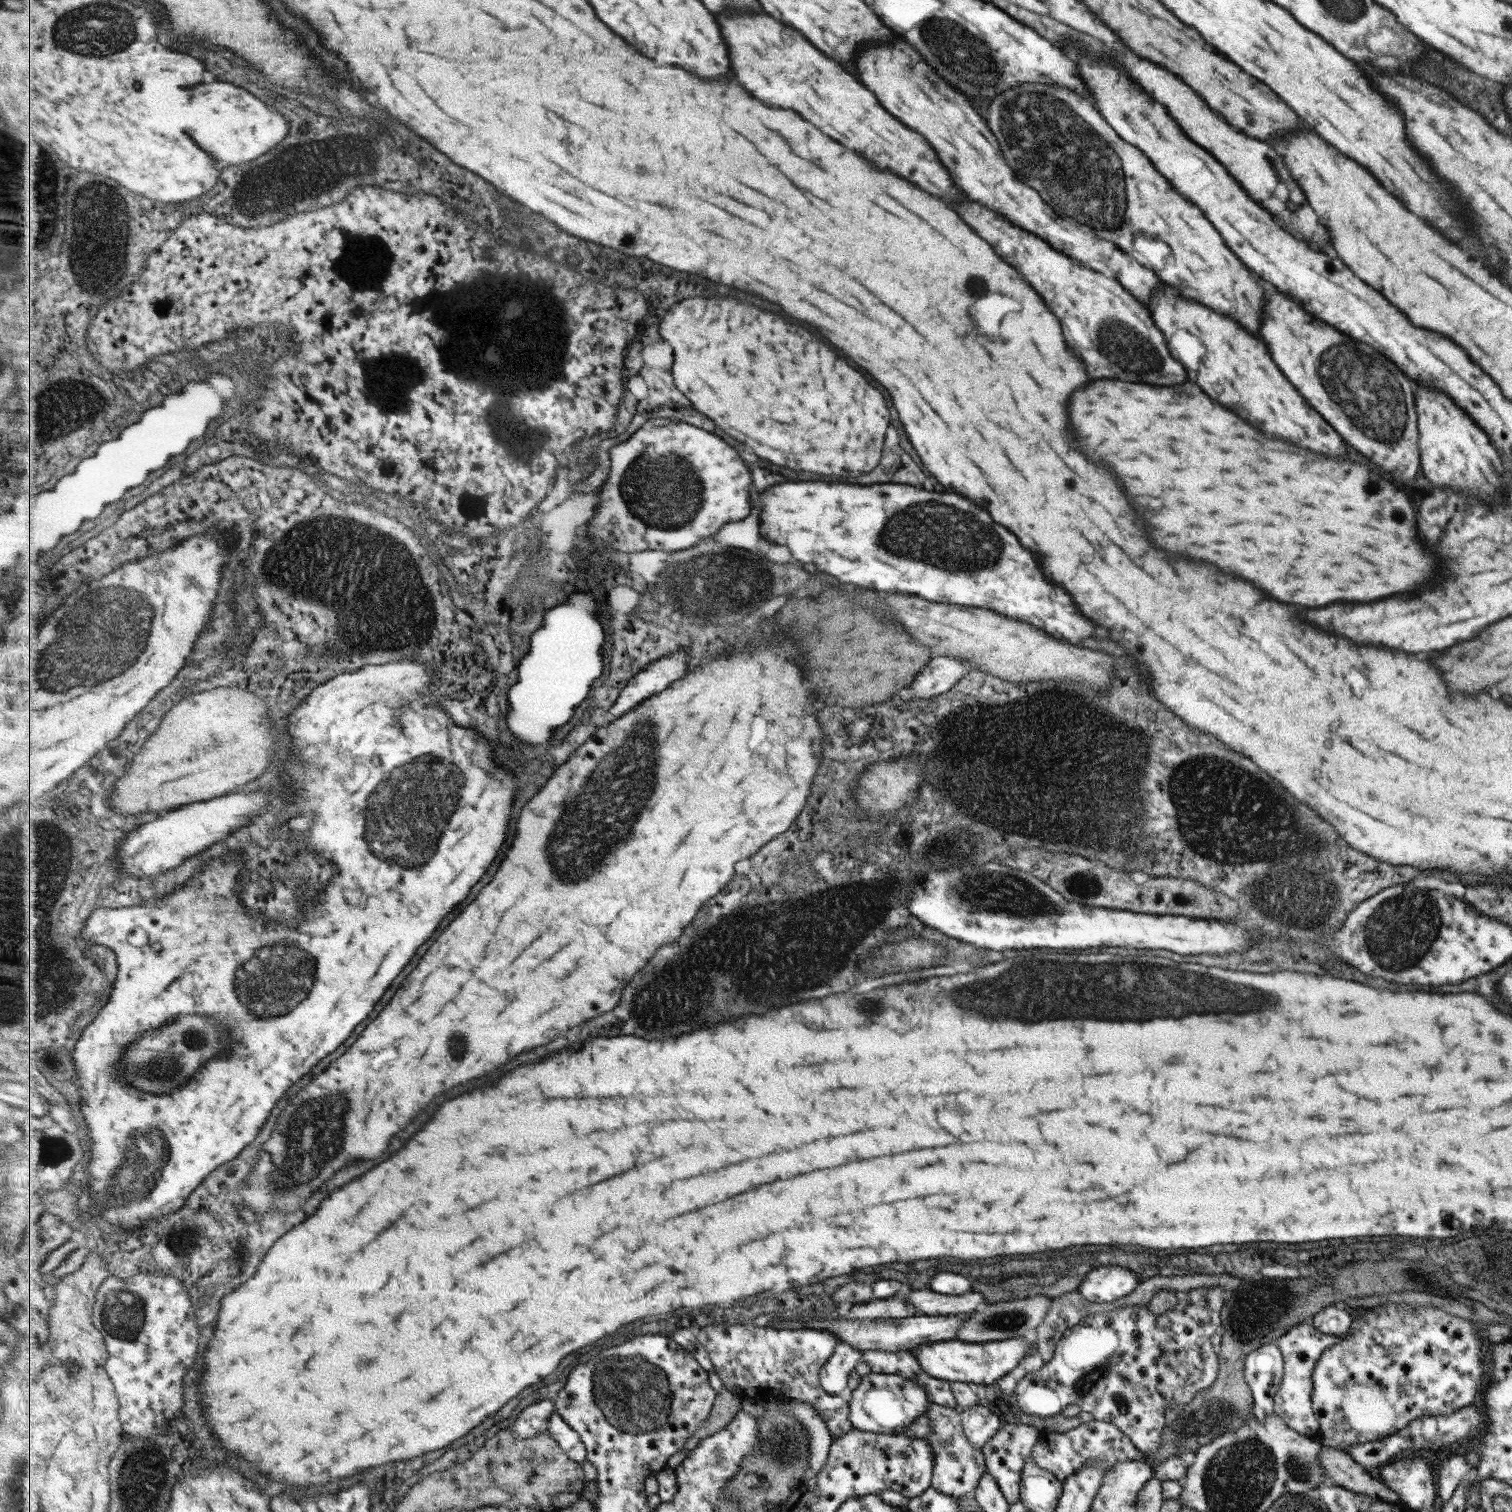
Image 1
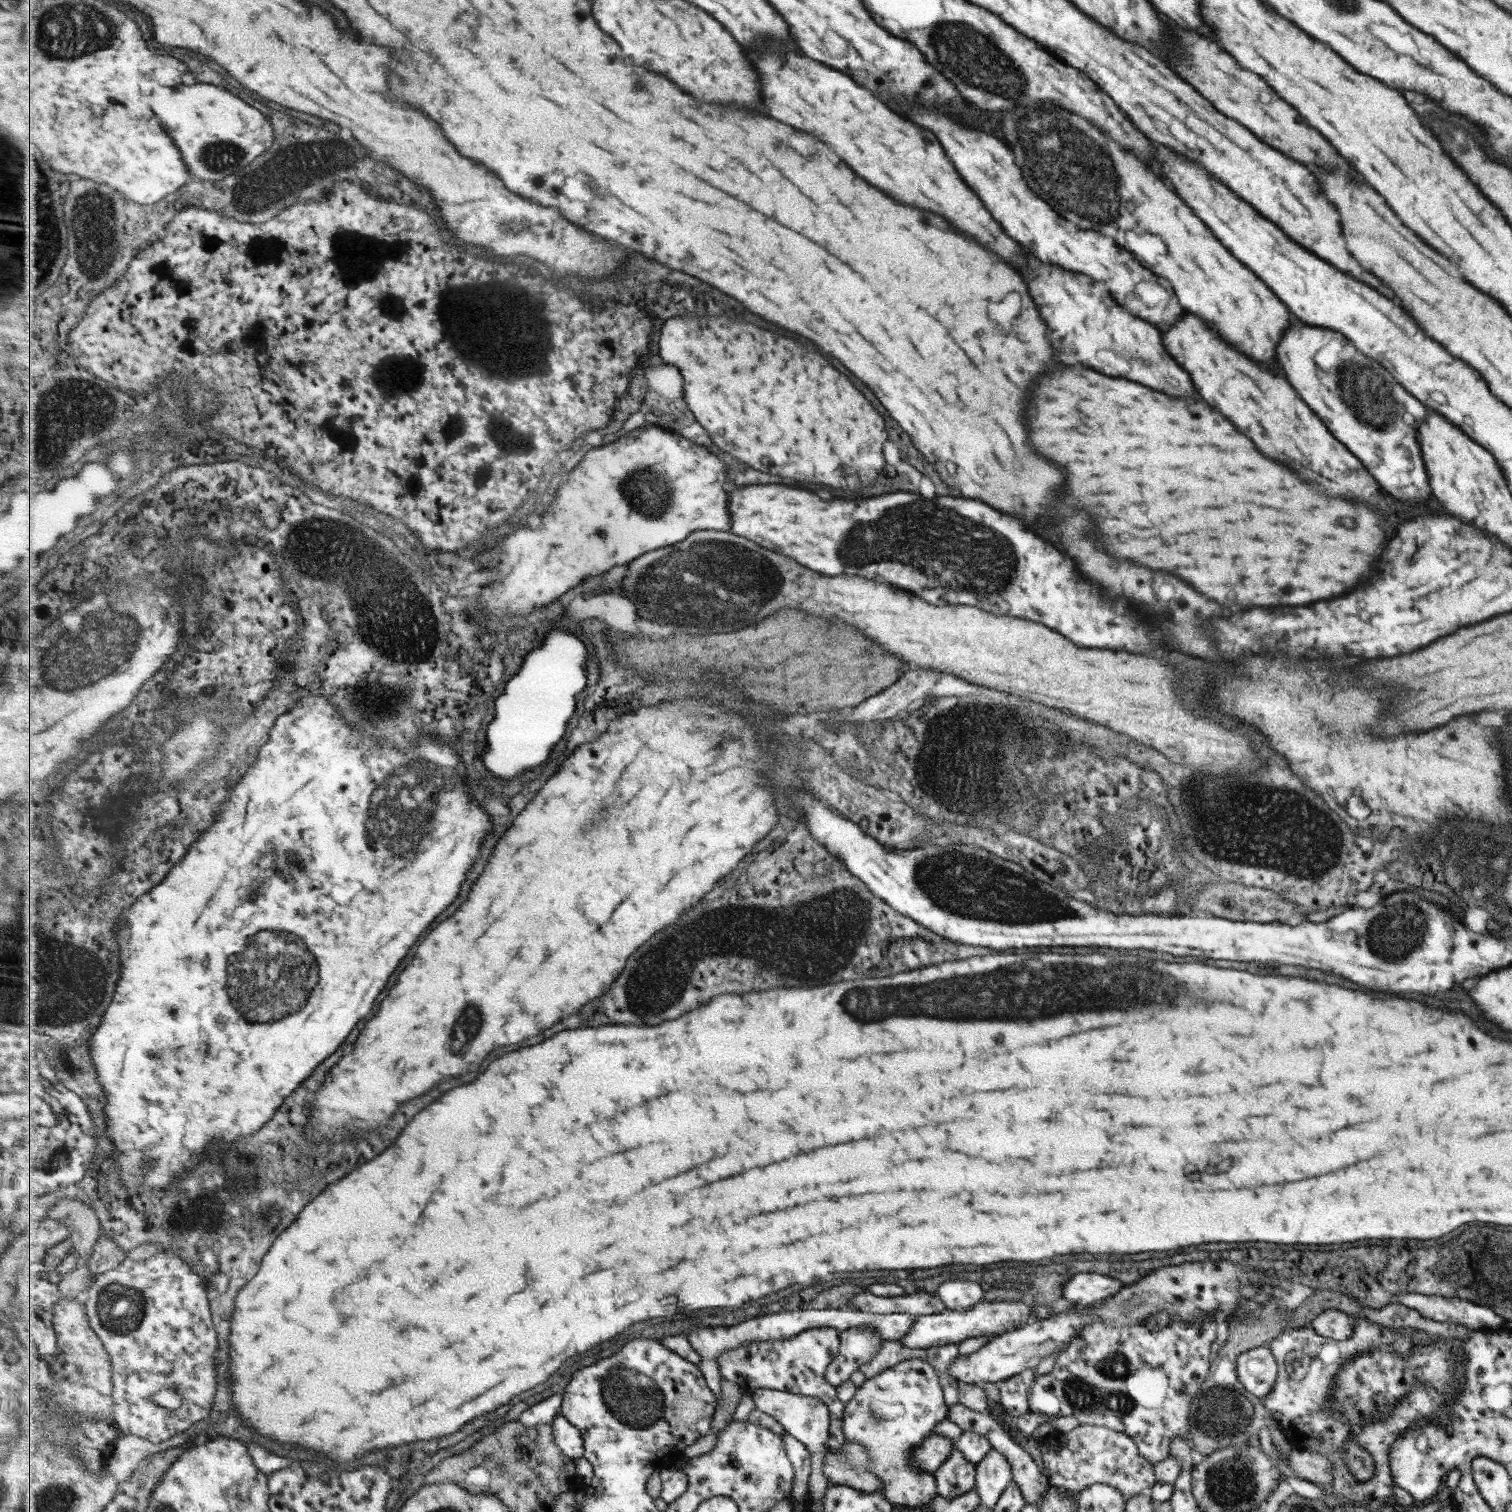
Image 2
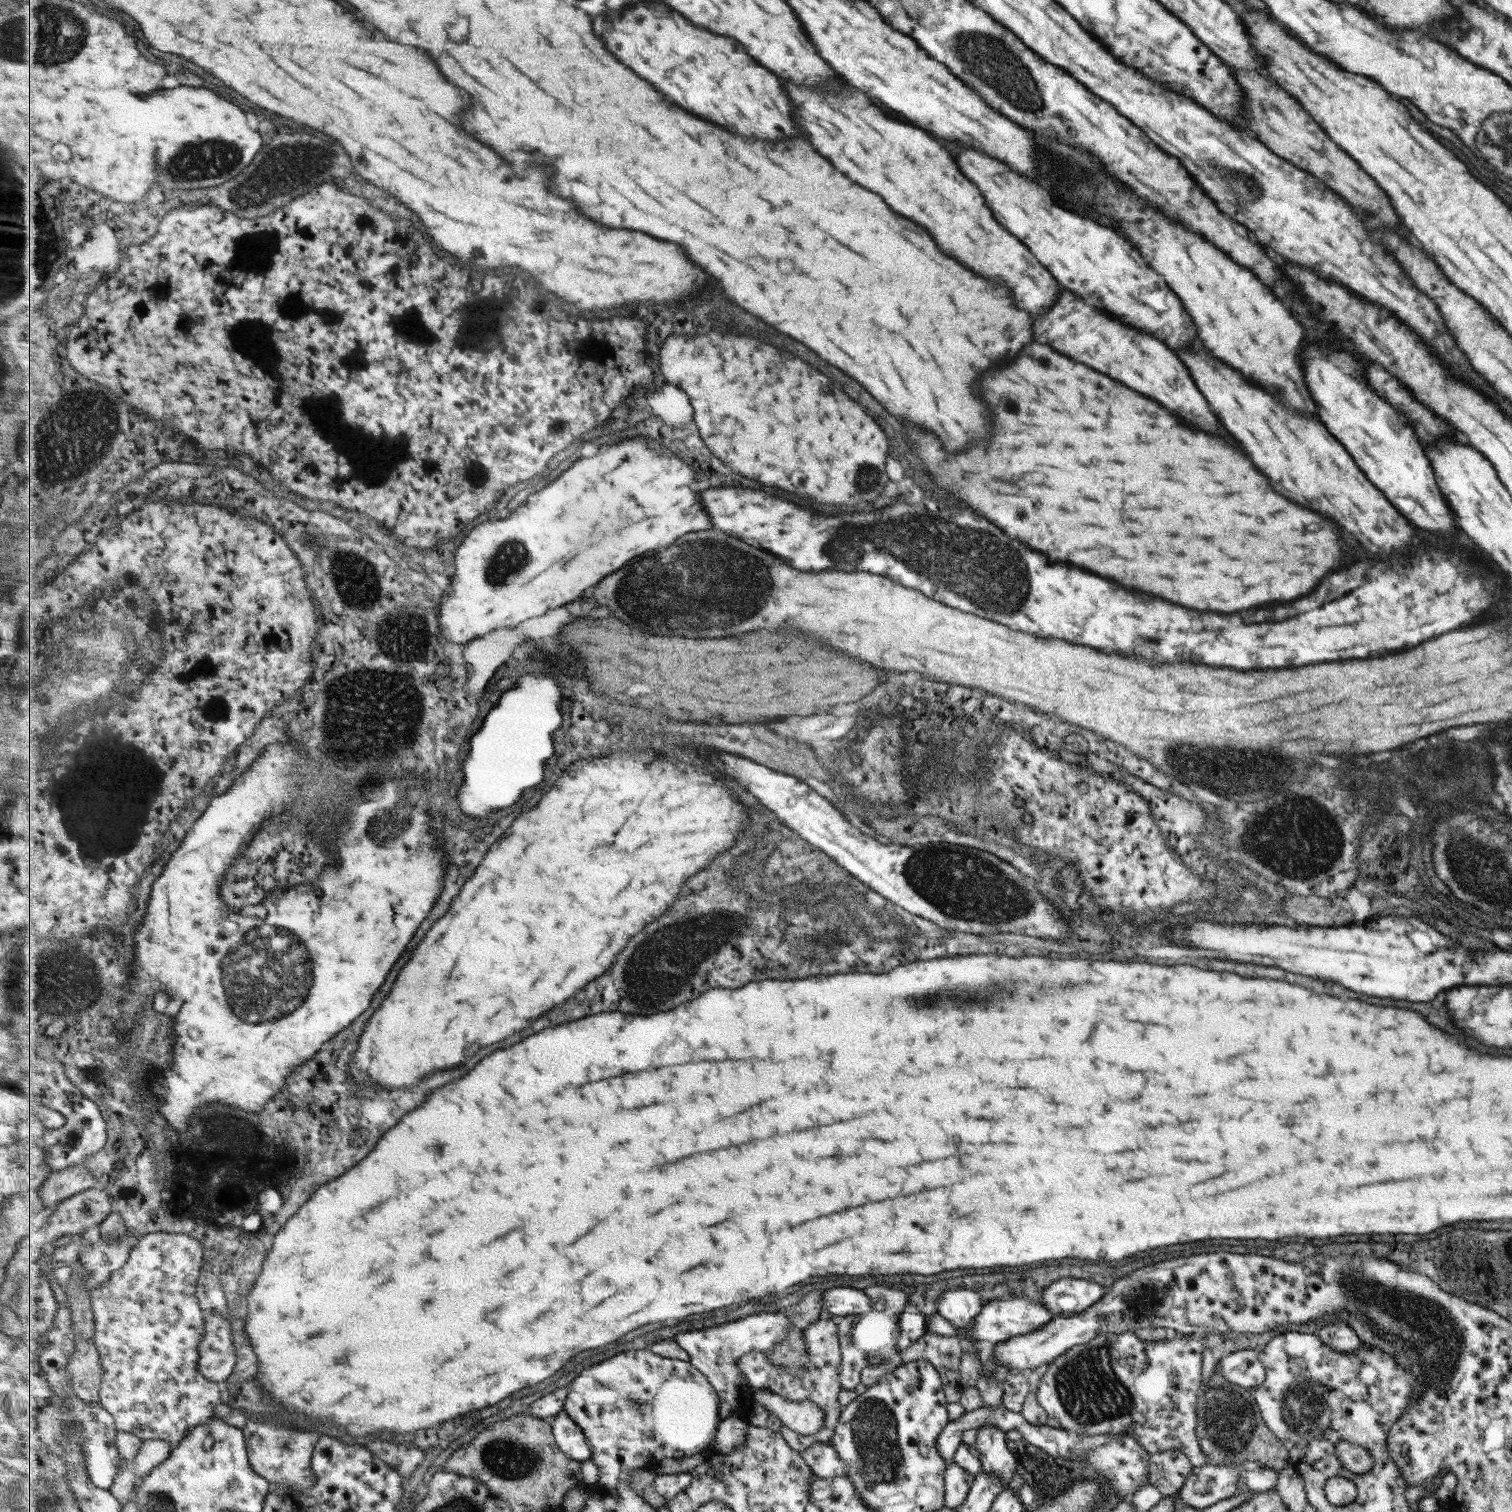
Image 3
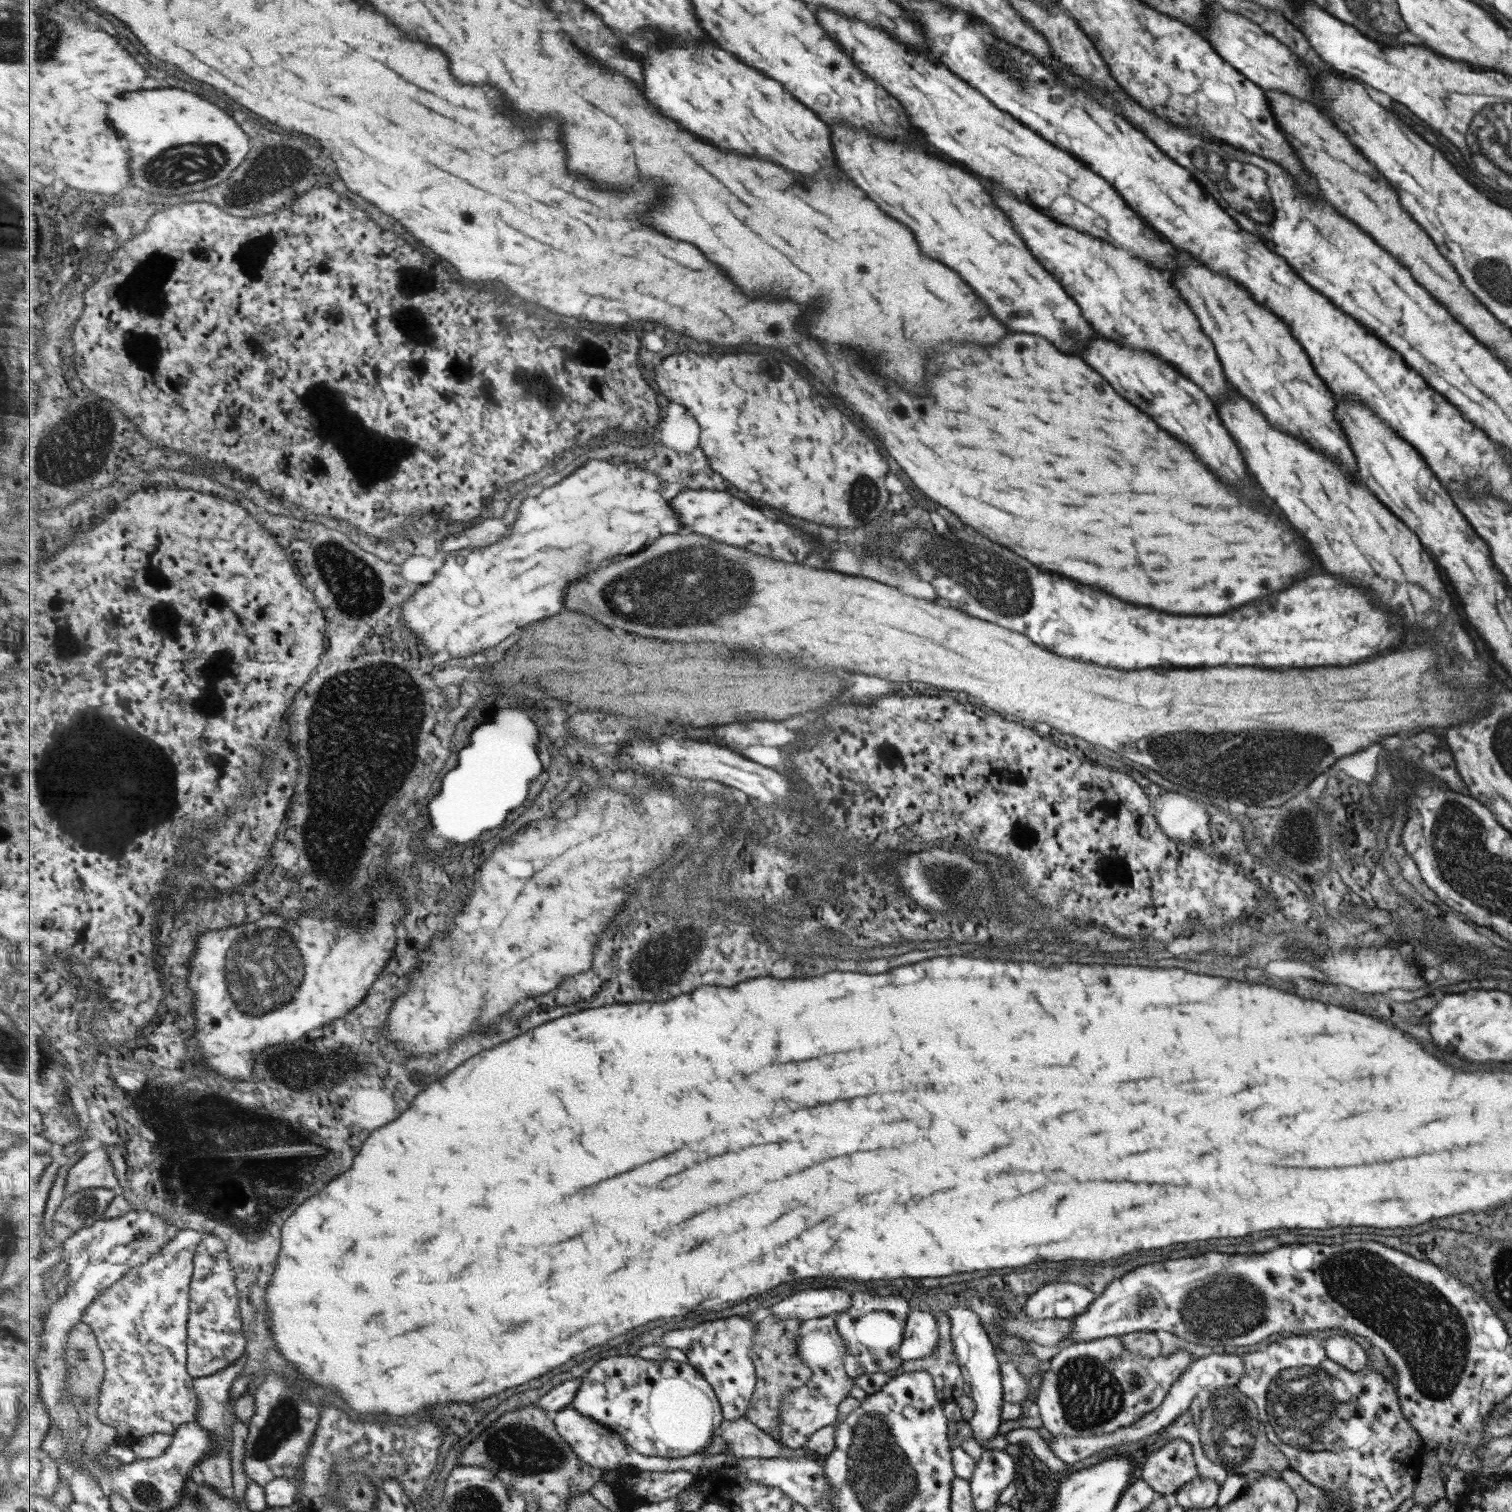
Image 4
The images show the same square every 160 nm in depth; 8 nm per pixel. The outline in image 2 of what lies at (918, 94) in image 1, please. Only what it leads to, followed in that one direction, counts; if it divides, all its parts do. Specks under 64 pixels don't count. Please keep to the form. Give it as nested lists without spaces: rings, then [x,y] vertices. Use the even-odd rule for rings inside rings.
[[[911,108],[909,120],[931,130],[937,136],[945,156],[953,162],[963,182],[979,196],[985,210],[991,214],[991,218],[995,218],[1003,232],[1017,244],[1021,244],[1026,252],[1033,254],[1041,262],[1054,264],[1063,270],[1071,270],[1077,274],[1089,272],[1091,278],[1105,280],[1105,290],[1109,290],[1111,298],[1125,312],[1145,322],[1151,322],[1160,332],[1167,330],[1173,322],[1181,318],[1183,310],[1177,304],[1175,294],[1171,296],[1171,286],[1163,278],[1155,278],[1155,274],[1141,268],[1123,248],[1117,248],[1115,252],[1115,240],[1095,230],[1075,228],[1074,224],[1055,214],[1049,204],[1045,204],[1029,190],[1029,186],[1021,178],[1021,170],[1013,162],[1009,148],[997,138],[963,128],[943,112],[935,112],[931,108]]]

